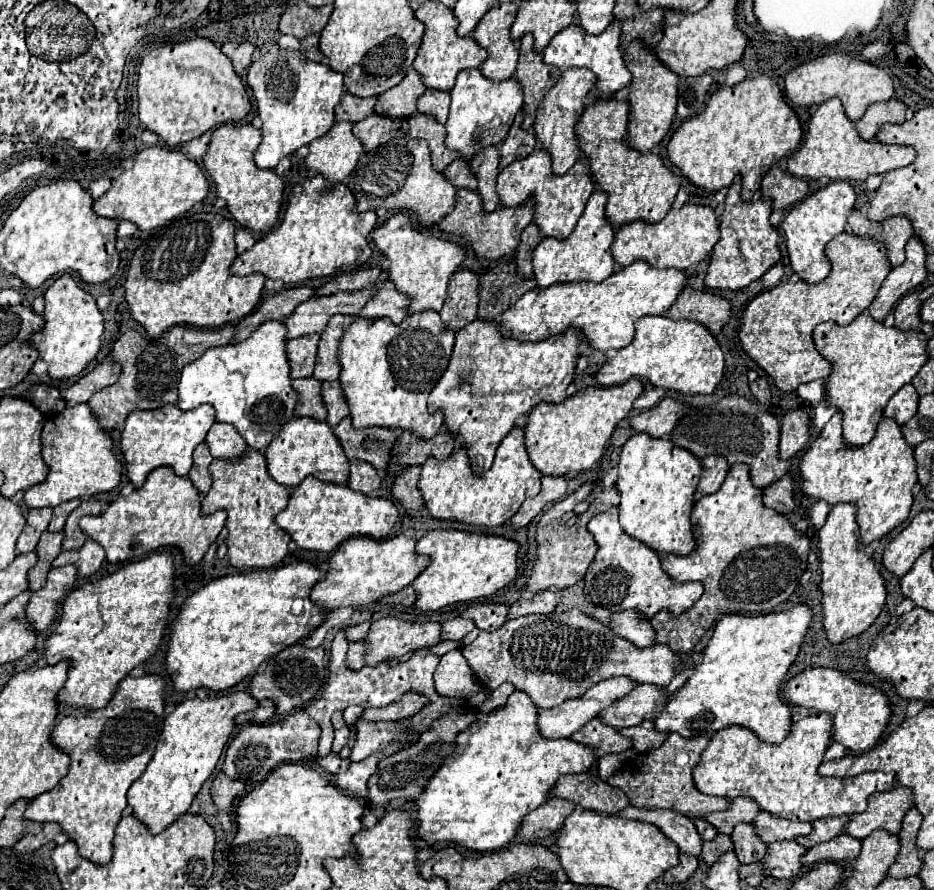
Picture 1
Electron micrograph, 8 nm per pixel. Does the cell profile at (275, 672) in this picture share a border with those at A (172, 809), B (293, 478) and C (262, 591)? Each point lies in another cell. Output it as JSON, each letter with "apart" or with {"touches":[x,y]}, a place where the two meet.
{"A":{"touches":[252,696]},"B":"apart","C":{"touches":[274,655]}}

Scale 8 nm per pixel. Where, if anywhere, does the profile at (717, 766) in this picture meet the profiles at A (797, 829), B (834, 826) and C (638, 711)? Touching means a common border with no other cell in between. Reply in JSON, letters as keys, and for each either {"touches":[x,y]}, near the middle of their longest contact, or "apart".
{"A":{"touches":[785,817]},"B":{"touches":[832,816]},"C":"apart"}

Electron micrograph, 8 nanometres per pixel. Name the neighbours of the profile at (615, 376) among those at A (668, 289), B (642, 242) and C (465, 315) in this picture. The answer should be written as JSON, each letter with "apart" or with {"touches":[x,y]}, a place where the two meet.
{"A":{"touches":[635,327]},"B":"apart","C":"apart"}

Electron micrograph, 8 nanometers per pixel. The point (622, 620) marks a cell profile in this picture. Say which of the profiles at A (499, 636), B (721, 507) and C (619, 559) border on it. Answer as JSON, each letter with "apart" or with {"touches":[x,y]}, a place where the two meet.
{"A":{"touches":[628,639]},"B":{"touches":[654,629]},"C":{"touches":[634,609]}}

